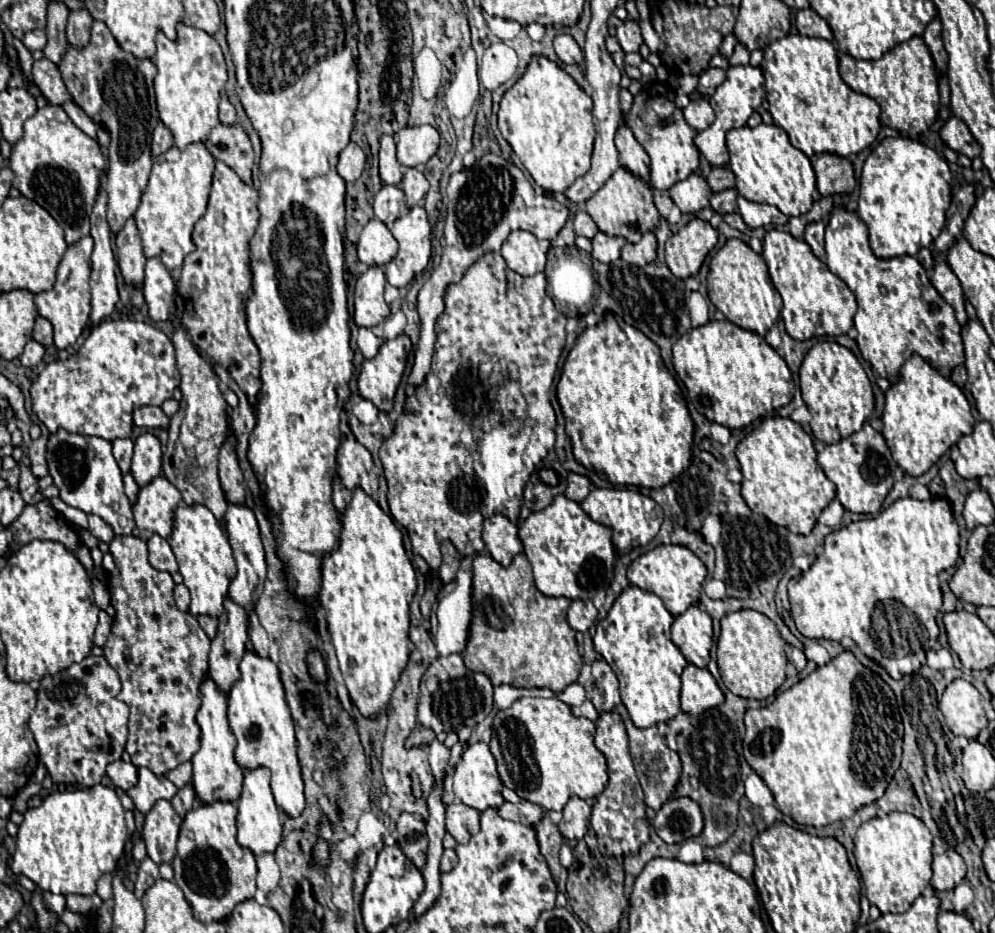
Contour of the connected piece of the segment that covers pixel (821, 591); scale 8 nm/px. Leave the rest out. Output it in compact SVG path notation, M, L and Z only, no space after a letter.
M900 498L876 518L858 520L842 530L830 532L824 540L824 552L816 558L808 574L804 572L788 586L796 628L806 638L836 642L840 642L842 636L852 638L858 648L894 680L918 672L920 662L912 662L910 654L902 654L904 646L896 646L890 626L888 634L882 634L880 628L870 628L870 616L876 602L898 600L920 618L934 646L938 640L936 614L942 608L938 574L958 562L958 540L958 524L944 498L930 498L926 502Z

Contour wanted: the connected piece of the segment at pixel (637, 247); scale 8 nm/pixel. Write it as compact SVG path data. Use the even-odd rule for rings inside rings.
M652 232L644 234L638 244L624 244L622 258L634 266L648 266L656 260L656 238Z

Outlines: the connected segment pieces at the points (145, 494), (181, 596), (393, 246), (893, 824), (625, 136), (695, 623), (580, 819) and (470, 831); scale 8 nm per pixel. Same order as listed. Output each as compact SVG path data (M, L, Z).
M158 476L148 486L140 488L138 500L132 506L138 536L148 542L152 534L162 538L172 536L172 510L180 506L182 496L174 484L164 476Z
M178 584L174 588L174 598L176 598L176 606L182 610L182 612L188 612L188 606L190 606L190 592L184 584Z
M378 218L370 220L358 240L358 258L368 266L388 264L398 250L398 242L392 232Z
M890 812L886 816L864 822L854 836L854 856L860 870L860 878L866 886L866 896L870 904L878 906L882 914L906 912L932 878L932 834L920 818L906 812Z
M618 128L616 132L616 148L618 148L618 160L620 166L630 170L636 178L642 178L650 184L650 158L646 150L636 142L630 128Z
M698 604L672 622L672 642L696 668L706 668L712 648L712 618Z
M572 796L562 814L564 816L558 822L562 836L568 840L580 840L589 828L590 806L582 798Z
M466 804L446 806L446 830L454 836L456 842L464 844L480 830L480 814Z

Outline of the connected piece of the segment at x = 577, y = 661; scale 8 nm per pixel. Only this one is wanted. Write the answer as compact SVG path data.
M478 554L472 566L472 624L468 634L468 644L462 652L464 662L470 670L478 670L490 678L494 686L512 684L518 688L550 688L552 692L562 692L566 686L574 684L580 676L582 656L576 646L576 632L566 622L566 612L570 606L568 598L544 596L532 578L532 568L524 554L518 554L508 568L496 564L488 554Z

